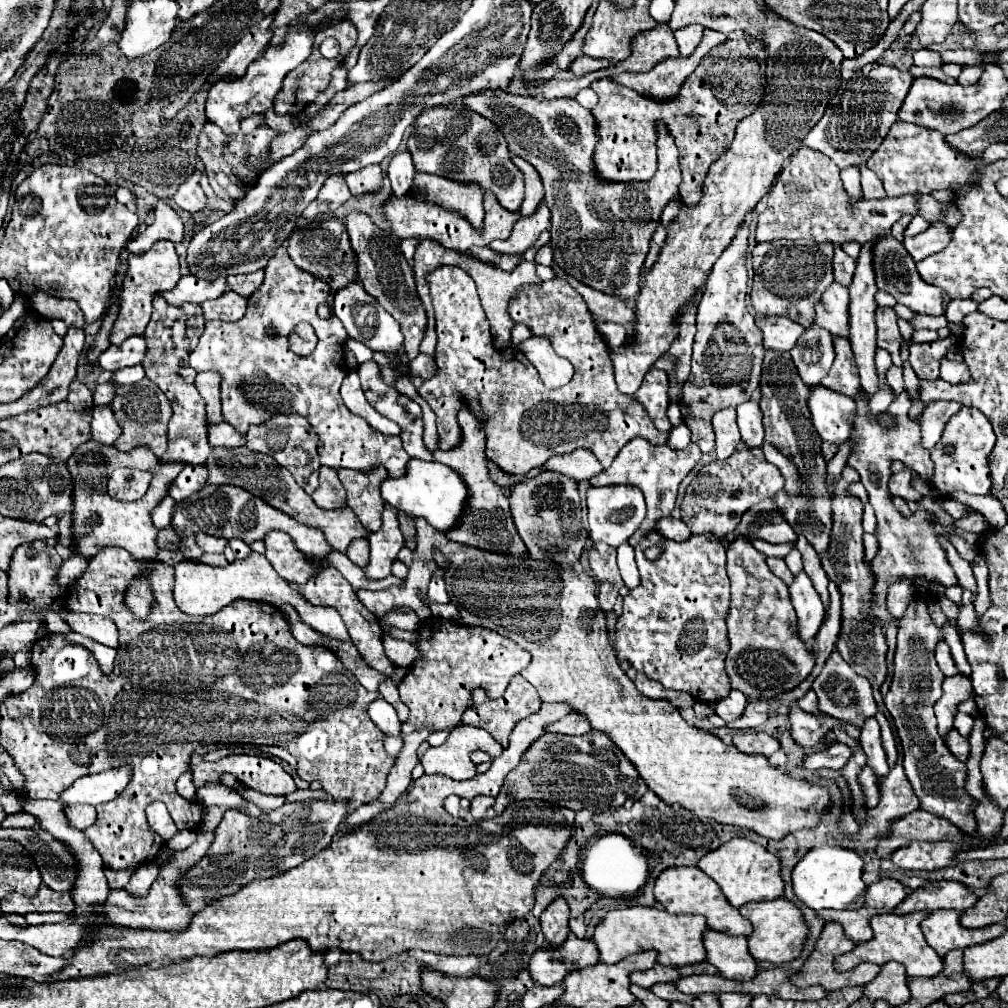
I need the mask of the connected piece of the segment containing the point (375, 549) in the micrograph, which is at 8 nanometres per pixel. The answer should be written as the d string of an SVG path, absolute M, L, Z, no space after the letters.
M392 506L384 508L382 528L374 534L380 536L368 536L370 542L370 562L362 568L368 580L384 580L390 574L390 566L396 560L400 548L404 546L402 532L398 530L398 518L396 510Z

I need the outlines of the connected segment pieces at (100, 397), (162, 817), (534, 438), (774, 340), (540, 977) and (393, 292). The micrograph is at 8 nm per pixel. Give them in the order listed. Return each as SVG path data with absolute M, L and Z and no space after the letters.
M112 382L98 384L94 390L94 404L110 404L112 400Z
M154 802L148 805L146 817L152 826L152 830L156 830L164 842L168 842L178 832L174 820L170 818L170 812L166 810L166 806L162 802Z
M440 266L440 268L432 270L430 274L426 274L426 282L430 286L430 296L432 296L434 316L436 316L438 348L436 348L434 360L436 360L438 370L432 378L424 380L424 384L418 388L418 392L436 414L436 426L438 426L442 450L452 450L462 442L460 440L462 428L458 424L458 412L462 408L470 410L482 422L482 428L486 432L488 460L492 460L498 468L502 468L508 474L526 474L528 470L532 470L536 466L544 466L552 456L570 454L578 448L588 448L592 454L596 454L600 464L606 468L606 466L610 466L610 462L614 462L618 450L626 442L630 442L632 438L646 438L648 442L654 442L654 444L666 442L668 434L662 434L662 432L668 432L672 426L666 416L666 408L670 404L670 398L668 398L668 378L666 378L664 370L658 370L656 366L652 366L646 372L642 386L634 394L634 398L640 404L644 404L646 410L642 406L638 406L638 402L634 402L632 396L620 394L616 388L616 382L614 382L614 366L610 362L610 348L603 337L598 334L596 324L592 322L592 316L586 308L584 298L566 280L562 280L562 278L548 280L540 286L540 290L534 286L528 286L522 292L518 292L518 296L512 300L508 309L515 323L525 323L531 328L534 336L548 338L554 352L562 358L568 358L572 363L574 376L570 380L570 386L564 386L560 390L546 388L540 380L540 374L528 362L526 356L520 354L520 360L518 360L514 356L516 352L496 350L492 346L486 314L480 306L474 280L466 272L462 272L456 266Z
M782 316L758 318L756 326L762 330L764 346L768 350L792 350L804 330L802 326L798 326L798 322L790 322L790 318Z
M574 932L568 934L562 946L544 944L528 962L530 978L542 986L556 986L566 974L598 962L598 950L592 940L582 940Z
M352 212L346 216L346 230L350 234L350 244L356 254L356 266L358 266L358 278L364 284L366 292L372 294L390 314L394 314L394 320L400 324L402 334L404 334L404 352L408 362L412 362L418 356L420 342L424 338L426 330L426 314L424 306L416 294L416 284L414 284L414 274L404 260L398 242L374 226L370 218L364 212Z

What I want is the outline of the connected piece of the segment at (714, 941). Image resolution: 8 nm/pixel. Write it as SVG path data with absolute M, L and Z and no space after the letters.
M706 930L704 946L706 962L716 966L722 978L744 982L756 976L758 966L748 952L746 936L728 936L722 932Z

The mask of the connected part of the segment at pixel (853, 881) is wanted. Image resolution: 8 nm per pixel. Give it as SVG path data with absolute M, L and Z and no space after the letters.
M814 846L792 870L792 888L800 902L812 910L834 908L834 910L856 910L862 906L864 888L862 882L862 858L846 848L836 846Z

